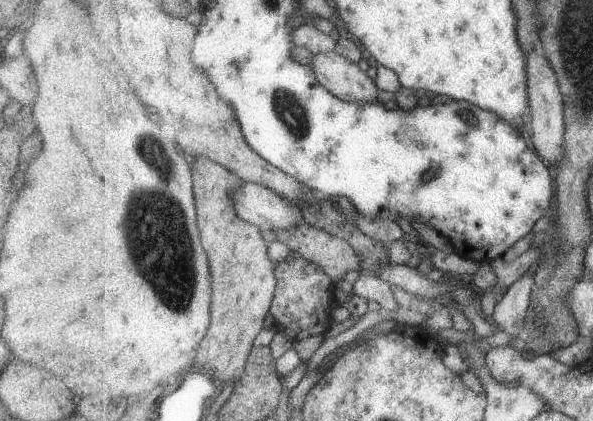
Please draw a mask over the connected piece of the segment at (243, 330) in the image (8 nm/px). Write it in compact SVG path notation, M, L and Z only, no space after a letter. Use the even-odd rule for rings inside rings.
M198 157L196 159L196 163L194 163L194 189L196 189L196 205L198 217L200 217L200 221L198 221L198 225L200 225L200 231L202 231L202 241L204 241L204 247L207 249L207 254L209 255L209 260L211 261L211 274L213 279L213 302L211 305L211 324L208 330L208 337L202 341L202 349L200 349L200 357L196 357L196 367L198 369L202 369L202 371L206 371L204 373L208 373L212 378L214 378L219 386L223 386L226 382L232 381L234 377L236 380L239 377L244 375L244 369L246 369L246 362L249 360L251 351L254 349L254 339L258 337L258 333L262 331L262 327L264 327L264 317L266 317L266 313L270 313L273 301L275 299L275 293L277 288L277 279L275 276L275 263L268 257L268 245L264 239L264 235L262 235L262 230L256 225L248 223L246 220L242 219L239 216L239 213L236 211L235 205L233 204L233 199L231 198L231 194L236 192L240 187L243 179L236 178L234 173L230 173L228 169L224 169L223 165L218 165L218 163L214 163L208 157Z

